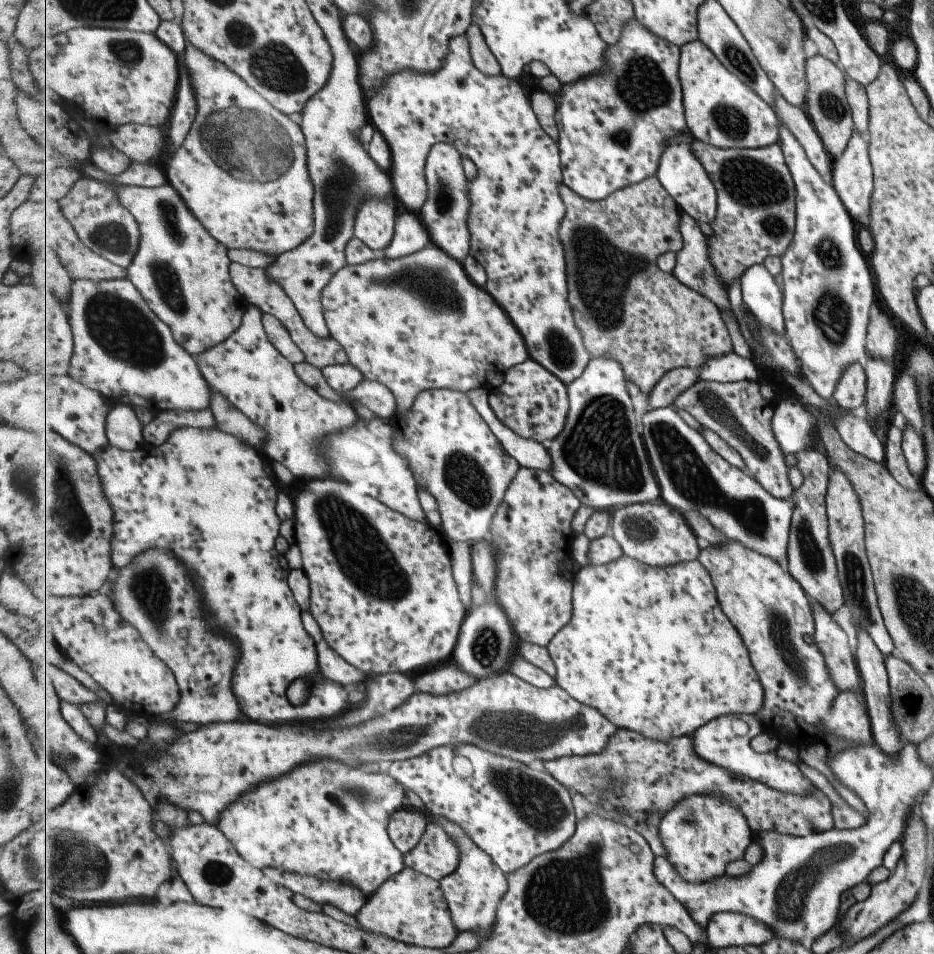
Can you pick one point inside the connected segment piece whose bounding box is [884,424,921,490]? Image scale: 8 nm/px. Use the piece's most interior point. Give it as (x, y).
(894, 461)

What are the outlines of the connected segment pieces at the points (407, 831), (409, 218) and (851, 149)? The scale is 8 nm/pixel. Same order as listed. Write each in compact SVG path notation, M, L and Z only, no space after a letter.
M399 810L391 814L389 818L389 838L393 840L393 844L405 855L411 850L415 850L425 830L427 824L432 820L428 811L415 810Z
M406 210L398 216L398 224L391 244L380 253L380 257L403 258L423 250L431 242L431 234L420 214Z
M857 130L851 132L846 150L832 162L831 185L855 220L859 220L861 216L869 217L872 168L868 157L868 144Z

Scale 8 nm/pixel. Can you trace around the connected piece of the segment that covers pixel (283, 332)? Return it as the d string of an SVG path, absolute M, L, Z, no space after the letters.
M263 313L262 317L271 344L274 344L275 348L278 348L279 352L282 352L283 356L286 356L294 365L305 362L305 353L298 344L295 344L283 321L269 313Z

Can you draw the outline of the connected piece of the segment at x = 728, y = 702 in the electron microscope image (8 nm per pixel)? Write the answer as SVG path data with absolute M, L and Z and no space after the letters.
M623 555L623 558L611 564L596 565L591 563L585 568L579 568L574 584L574 611L571 622L563 627L555 638L549 643L549 654L557 667L555 680L557 685L574 696L579 702L597 708L603 716L607 716L619 729L633 730L643 734L645 738L669 742L671 738L681 738L697 732L699 728L719 719L727 714L758 714L765 704L765 688L759 680L759 672L751 660L751 654L743 636L739 634L735 624L723 612L722 604L718 598L718 589L715 588L711 573L699 559L679 563L670 567L652 567L640 560Z

